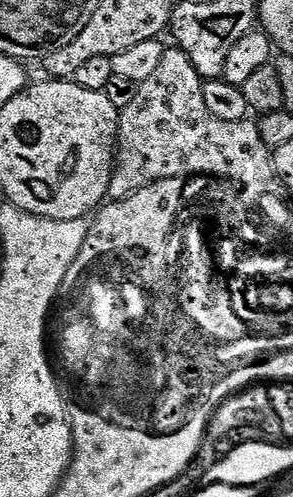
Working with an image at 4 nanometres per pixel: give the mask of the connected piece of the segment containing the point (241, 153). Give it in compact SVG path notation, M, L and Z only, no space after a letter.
M178 45L168 46L164 50L161 65L157 65L153 77L138 84L139 92L134 100L120 110L115 169L111 172L109 192L112 200L129 197L134 191L145 189L158 179L163 179L163 175L183 175L187 171L217 171L233 175L239 185L245 185L254 177L255 171L272 166L273 151L262 141L258 122L230 123L221 121L221 117L213 117L213 113L209 113L209 105L205 105L204 82L193 61L189 61L187 54Z

